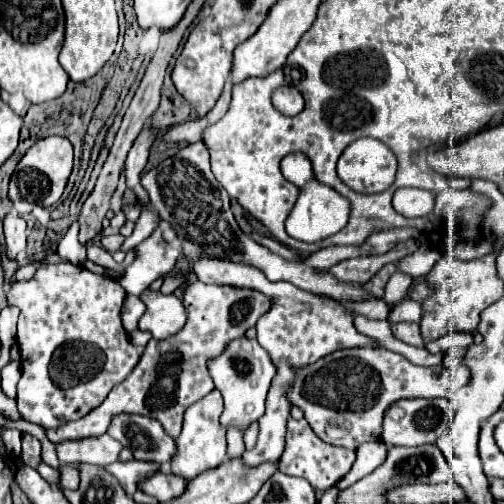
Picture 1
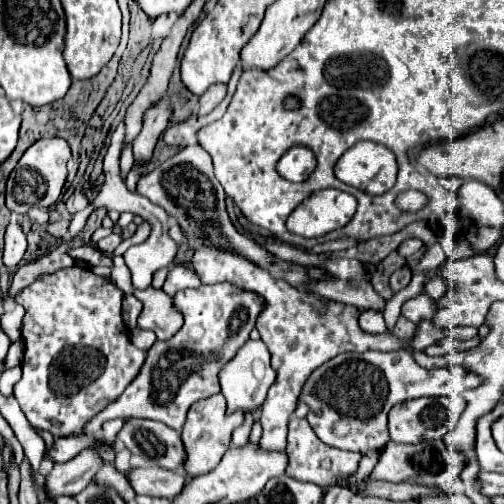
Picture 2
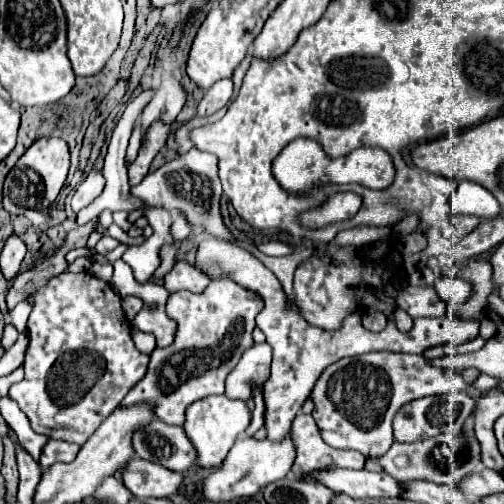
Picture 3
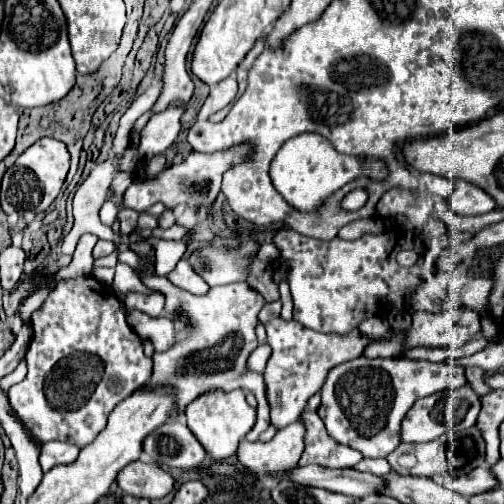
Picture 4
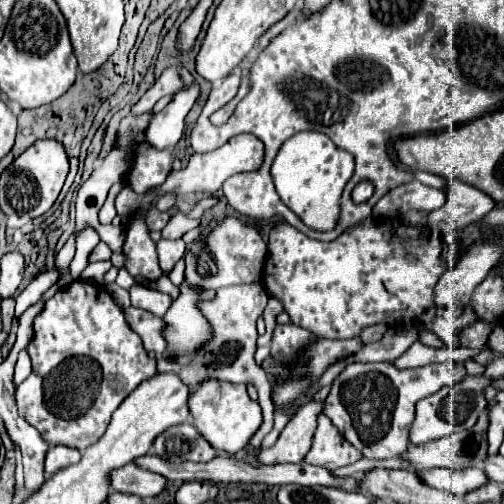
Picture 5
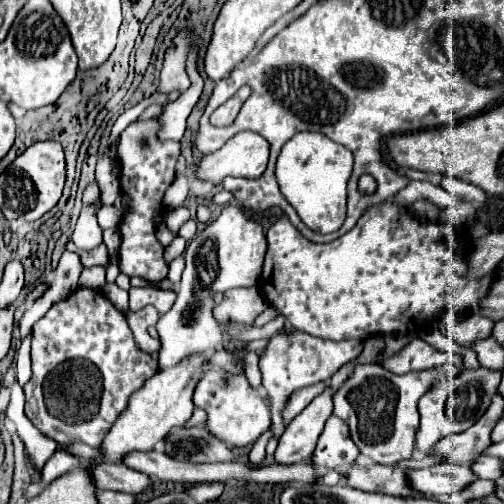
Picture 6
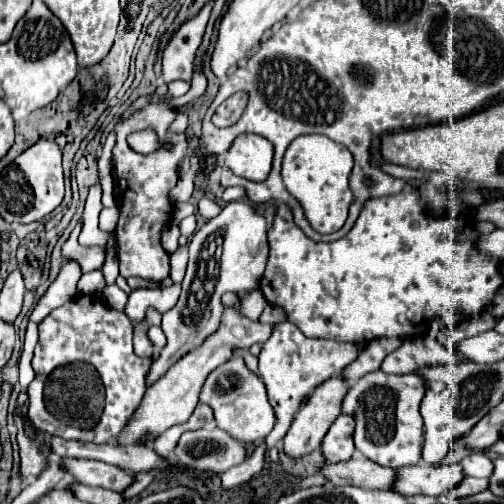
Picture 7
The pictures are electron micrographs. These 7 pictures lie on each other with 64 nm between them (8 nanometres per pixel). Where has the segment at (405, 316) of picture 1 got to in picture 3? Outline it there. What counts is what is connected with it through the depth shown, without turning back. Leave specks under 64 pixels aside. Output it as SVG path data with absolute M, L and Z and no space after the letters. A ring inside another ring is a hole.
M406 286L396 296L396 302L412 318L418 316L444 316L448 302L444 302L434 286Z

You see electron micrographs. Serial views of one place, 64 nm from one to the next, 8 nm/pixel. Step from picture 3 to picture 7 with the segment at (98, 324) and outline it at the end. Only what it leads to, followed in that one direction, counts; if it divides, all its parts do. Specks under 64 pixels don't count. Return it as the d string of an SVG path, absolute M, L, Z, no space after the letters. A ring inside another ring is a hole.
M74 296L64 306L56 308L46 316L38 326L40 338L34 350L32 366L36 370L36 378L26 388L28 394L28 416L38 430L46 434L56 434L68 440L88 440L88 442L110 442L120 428L128 422L128 416L140 404L140 396L144 396L144 376L152 364L148 358L138 358L132 352L132 322L124 312L106 306L100 296Z

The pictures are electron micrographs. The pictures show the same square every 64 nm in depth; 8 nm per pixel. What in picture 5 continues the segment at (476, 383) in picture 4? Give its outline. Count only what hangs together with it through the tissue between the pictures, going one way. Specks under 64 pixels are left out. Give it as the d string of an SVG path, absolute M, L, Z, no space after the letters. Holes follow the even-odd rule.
M489 386L484 391L485 398L489 403L489 407L480 414L480 420L468 428L468 432L456 432L456 434L448 434L440 440L434 440L434 442L428 442L424 446L408 446L408 452L402 456L404 460L410 460L414 462L414 468L416 470L426 470L426 468L452 468L452 470L462 470L462 468L470 468L470 466L480 466L484 462L484 456L488 454L486 446L488 446L488 425L489 425L489 409L492 408L492 404L496 404L496 394L498 389L493 386Z

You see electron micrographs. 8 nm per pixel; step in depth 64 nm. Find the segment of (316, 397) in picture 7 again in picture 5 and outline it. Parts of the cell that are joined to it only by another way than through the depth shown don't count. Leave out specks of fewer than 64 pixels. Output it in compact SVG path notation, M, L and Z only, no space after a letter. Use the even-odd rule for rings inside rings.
M306 402L294 418L282 430L278 442L272 448L260 448L256 458L262 464L282 464L282 462L302 462L308 448L312 446L312 436L316 430L318 416L324 414L324 402Z

